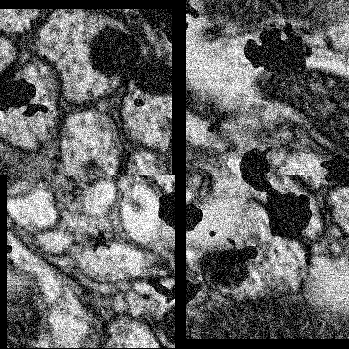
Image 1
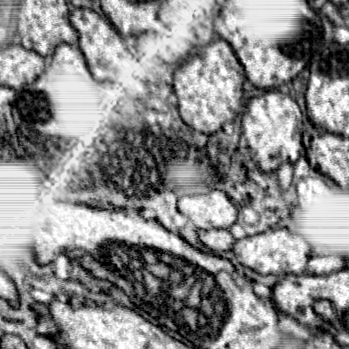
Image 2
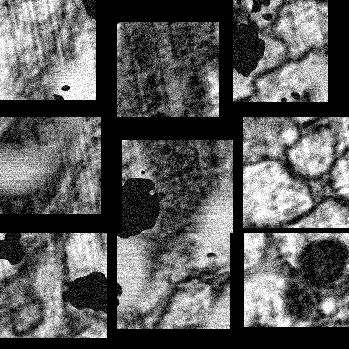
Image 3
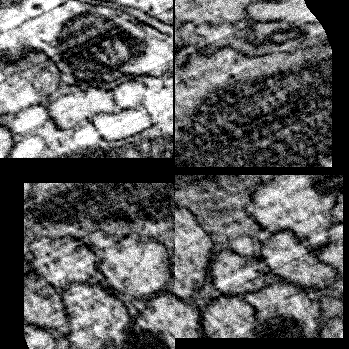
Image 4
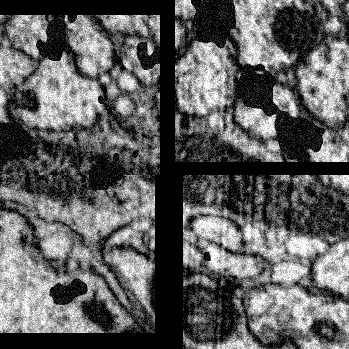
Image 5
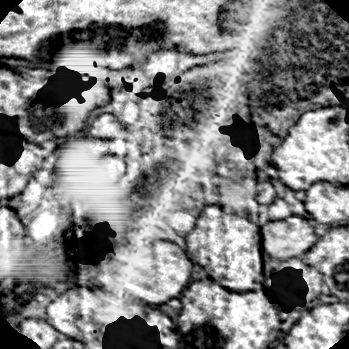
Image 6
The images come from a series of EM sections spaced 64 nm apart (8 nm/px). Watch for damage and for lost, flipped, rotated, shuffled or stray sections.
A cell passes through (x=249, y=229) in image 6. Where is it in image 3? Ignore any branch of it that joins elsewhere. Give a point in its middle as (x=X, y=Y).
(x=267, y=194)

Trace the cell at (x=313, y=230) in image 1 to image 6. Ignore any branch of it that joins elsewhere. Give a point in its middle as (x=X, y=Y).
(x=326, y=203)

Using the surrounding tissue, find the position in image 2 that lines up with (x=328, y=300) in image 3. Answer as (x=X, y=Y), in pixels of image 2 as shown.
(x=337, y=33)

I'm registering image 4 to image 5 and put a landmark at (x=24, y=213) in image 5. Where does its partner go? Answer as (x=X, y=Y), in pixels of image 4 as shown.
(x=250, y=60)

